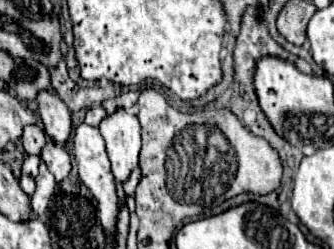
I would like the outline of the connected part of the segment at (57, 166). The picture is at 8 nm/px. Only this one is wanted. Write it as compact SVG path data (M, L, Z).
M47 140L45 148L41 152L41 158L45 160L49 170L53 172L57 184L63 182L69 176L69 172L71 172L71 158L69 158L69 154L67 154L67 150L63 146L55 144L53 140Z

